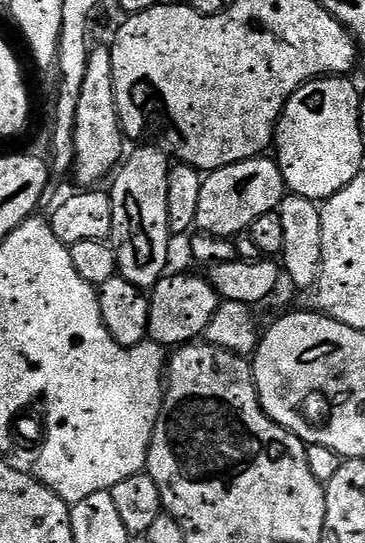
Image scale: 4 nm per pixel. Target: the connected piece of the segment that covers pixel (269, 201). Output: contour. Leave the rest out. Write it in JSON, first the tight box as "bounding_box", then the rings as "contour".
{"bounding_box":[196,157,286,239],"contour":[[[255,157],[218,168],[203,179],[196,229],[212,238],[232,239],[237,233],[249,230],[261,215],[276,211],[286,194],[278,161],[272,157]]]}

